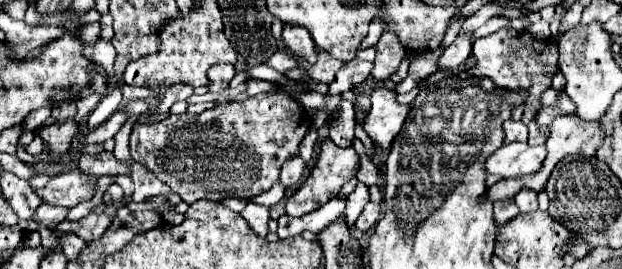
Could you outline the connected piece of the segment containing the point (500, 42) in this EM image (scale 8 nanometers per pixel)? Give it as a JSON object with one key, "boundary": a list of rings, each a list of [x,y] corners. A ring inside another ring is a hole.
{"boundary":[[[501,29],[497,33],[481,37],[473,43],[473,55],[475,55],[477,63],[475,63],[475,67],[469,69],[468,73],[473,77],[489,78],[497,87],[512,90],[527,89],[529,111],[525,111],[521,119],[527,125],[535,117],[533,104],[537,103],[541,93],[552,85],[552,78],[557,72],[559,57],[557,41],[558,39],[556,41],[533,39],[529,33]],[[511,65],[521,65],[521,67],[511,67]]]}

